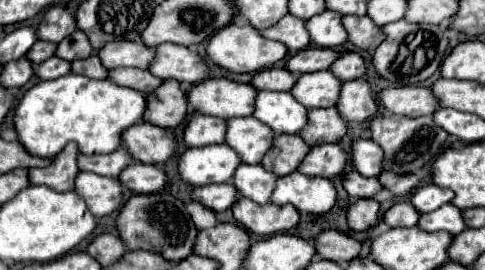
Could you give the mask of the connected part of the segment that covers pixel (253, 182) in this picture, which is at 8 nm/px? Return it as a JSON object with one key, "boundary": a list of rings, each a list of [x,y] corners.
{"boundary":[[[239,165],[237,175],[233,177],[233,185],[237,191],[259,205],[271,201],[271,195],[277,185],[277,175],[273,171],[263,169],[263,165]]]}

